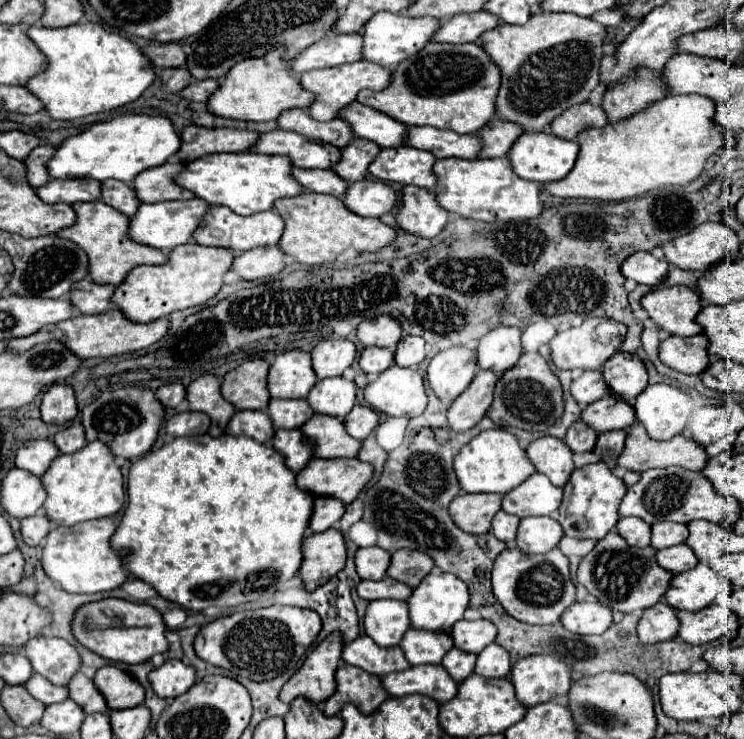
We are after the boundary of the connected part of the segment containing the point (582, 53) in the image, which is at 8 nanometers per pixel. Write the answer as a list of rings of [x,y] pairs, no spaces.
[[[543,12],[531,16],[523,26],[499,24],[485,32],[477,44],[501,66],[497,116],[521,122],[527,132],[537,132],[567,108],[587,102],[591,90],[599,84],[605,38],[607,30],[603,24],[571,12]]]

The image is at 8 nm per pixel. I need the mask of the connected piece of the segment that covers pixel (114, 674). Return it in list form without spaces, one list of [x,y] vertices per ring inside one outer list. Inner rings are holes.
[[[115,666],[99,668],[93,676],[93,684],[103,694],[109,710],[133,708],[137,704],[143,704],[145,690],[141,690],[141,686],[131,674]]]

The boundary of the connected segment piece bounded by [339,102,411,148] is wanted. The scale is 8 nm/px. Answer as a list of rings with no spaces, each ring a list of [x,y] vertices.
[[[353,102],[341,110],[339,118],[347,120],[353,126],[355,136],[373,140],[381,148],[401,146],[405,142],[405,134],[411,130],[407,124],[379,114],[379,110],[373,110],[369,106],[361,106],[359,102]]]

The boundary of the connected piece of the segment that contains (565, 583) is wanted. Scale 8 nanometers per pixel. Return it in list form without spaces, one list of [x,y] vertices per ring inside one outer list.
[[[503,550],[493,564],[493,594],[507,614],[527,624],[553,624],[561,612],[575,602],[575,586],[569,578],[569,560],[561,550],[527,556],[521,550]]]

